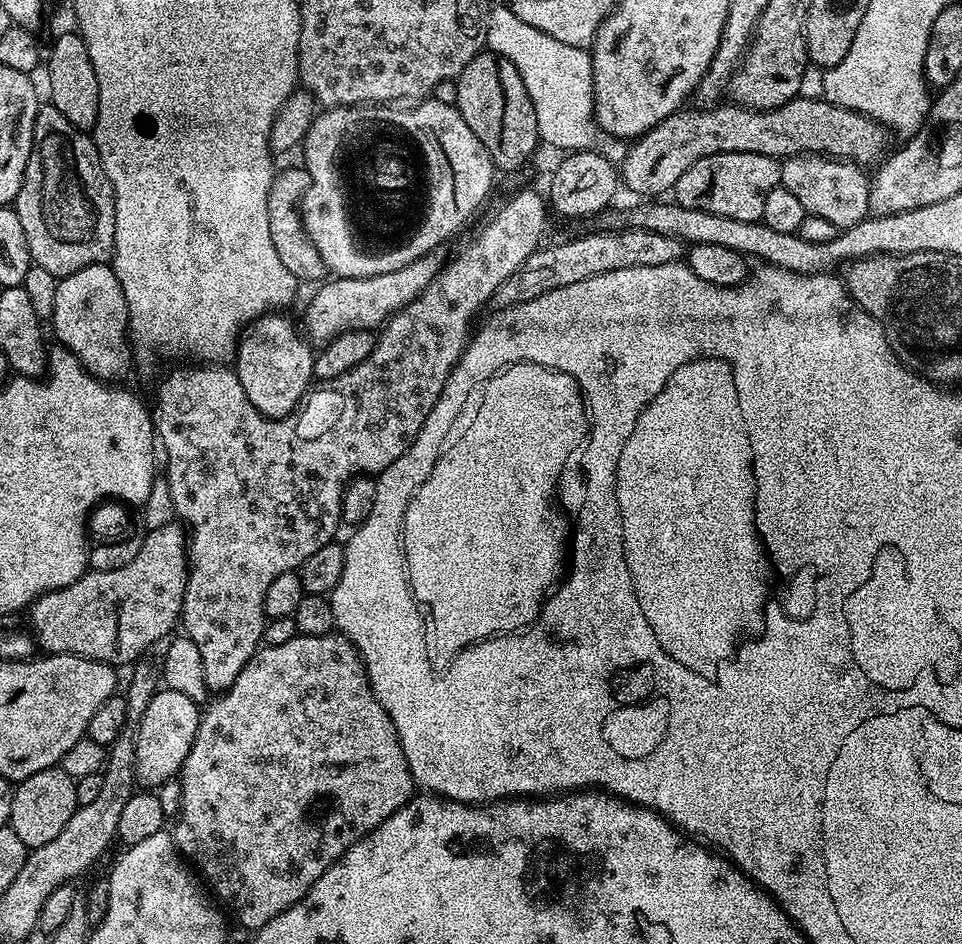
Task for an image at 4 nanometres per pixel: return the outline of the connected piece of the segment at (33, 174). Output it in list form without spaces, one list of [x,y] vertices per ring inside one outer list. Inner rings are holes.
[[[51,106],[36,109],[36,121],[32,131],[32,153],[22,178],[22,190],[14,205],[22,230],[26,233],[26,246],[30,246],[32,263],[50,270],[63,278],[86,266],[106,264],[111,261],[114,246],[114,222],[116,221],[116,198],[100,164],[96,141],[87,131],[76,128],[58,110]]]

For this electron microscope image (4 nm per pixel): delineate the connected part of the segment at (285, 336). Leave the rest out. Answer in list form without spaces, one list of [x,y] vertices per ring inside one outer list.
[[[273,310],[247,325],[240,334],[234,357],[234,370],[242,382],[242,390],[246,390],[246,398],[254,402],[254,410],[271,420],[289,416],[314,384],[313,345],[302,335],[297,321],[295,324],[284,315],[288,314]]]

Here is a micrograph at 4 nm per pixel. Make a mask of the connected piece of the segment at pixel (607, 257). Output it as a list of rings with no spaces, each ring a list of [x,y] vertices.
[[[622,226],[617,232],[588,232],[585,236],[576,236],[565,244],[541,246],[534,254],[506,278],[492,295],[490,304],[493,309],[513,308],[516,304],[530,302],[550,290],[562,286],[574,286],[586,278],[606,274],[610,270],[630,270],[634,266],[666,266],[679,264],[685,259],[686,245],[683,240],[656,234],[651,230]]]

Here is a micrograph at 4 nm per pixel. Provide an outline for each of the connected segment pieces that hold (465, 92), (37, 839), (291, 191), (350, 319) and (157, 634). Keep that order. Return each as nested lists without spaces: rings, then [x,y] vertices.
[[[491,50],[479,52],[456,77],[456,99],[454,106],[459,110],[460,116],[474,130],[474,138],[486,146],[486,150],[492,159],[493,169],[504,172],[516,172],[532,155],[536,152],[536,145],[541,143],[539,134],[534,134],[534,126],[538,126],[538,120],[528,120],[526,128],[522,130],[520,138],[510,142],[510,138],[504,138],[506,134],[502,132],[500,118],[502,118],[502,98],[500,98],[500,86],[496,78],[496,68],[494,68],[493,58],[496,53]]]
[[[58,766],[38,770],[38,774],[30,774],[30,778],[15,785],[8,824],[14,830],[14,834],[22,838],[22,842],[29,850],[41,848],[46,846],[46,842],[62,834],[66,822],[74,818],[77,807],[76,781],[70,774],[66,774]]]
[[[284,168],[275,173],[272,177],[272,185],[268,191],[266,210],[270,224],[270,238],[274,241],[274,251],[282,261],[282,266],[294,274],[297,282],[304,280],[316,280],[320,282],[325,279],[326,269],[318,250],[308,240],[304,232],[304,221],[302,219],[302,201],[311,186],[310,174],[307,168]]]
[[[440,250],[430,251],[410,262],[410,266],[402,266],[402,270],[390,270],[390,274],[374,274],[366,278],[342,276],[325,279],[304,308],[302,328],[307,339],[313,345],[323,346],[346,330],[379,329],[389,316],[414,302],[422,294],[422,290],[434,280],[446,262],[446,256],[442,253]]]
[[[173,522],[149,531],[146,536],[148,537],[140,540],[138,554],[134,554],[134,559],[126,562],[126,566],[101,572],[89,570],[70,586],[47,592],[30,605],[30,611],[27,613],[28,620],[32,623],[30,631],[45,653],[85,656],[87,660],[97,660],[113,666],[132,663],[135,665],[135,660],[147,648],[152,648],[160,639],[163,641],[173,635],[172,627],[175,624],[177,627],[184,611],[184,595],[188,581],[186,532],[179,523]]]

